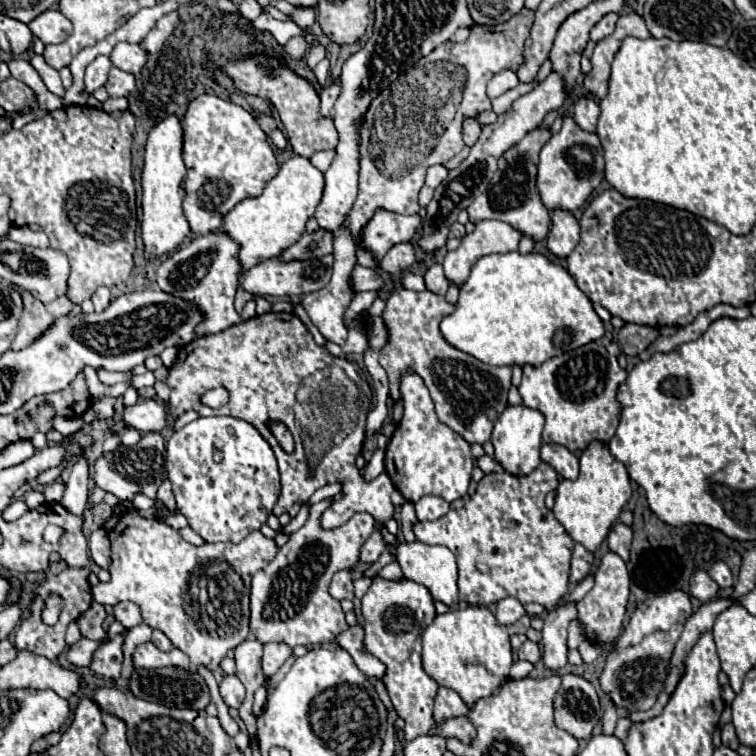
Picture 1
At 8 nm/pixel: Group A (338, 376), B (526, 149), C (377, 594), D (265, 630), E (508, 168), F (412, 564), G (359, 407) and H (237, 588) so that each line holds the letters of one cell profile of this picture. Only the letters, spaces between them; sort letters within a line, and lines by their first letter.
A G
B E
C
D
F
H

